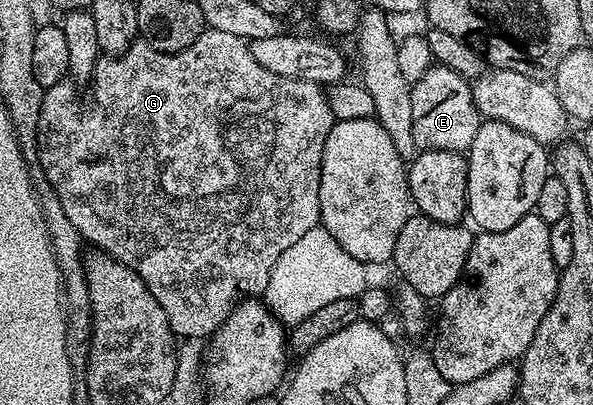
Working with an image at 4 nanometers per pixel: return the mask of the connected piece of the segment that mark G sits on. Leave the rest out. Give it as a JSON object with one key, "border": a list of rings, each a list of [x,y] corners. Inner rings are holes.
{"border":[[[209,27],[202,32],[200,39],[196,39],[196,43],[192,43],[192,47],[179,53],[161,53],[139,39],[127,53],[99,56],[96,73],[102,77],[122,77],[122,86],[113,85],[110,81],[96,86],[94,102],[87,109],[78,102],[69,84],[53,85],[43,92],[42,118],[38,124],[36,145],[42,169],[50,180],[47,181],[49,188],[54,190],[64,207],[64,215],[72,219],[72,227],[76,227],[83,239],[89,244],[91,241],[101,252],[140,275],[148,291],[152,291],[156,303],[164,307],[164,315],[168,315],[175,338],[209,339],[234,309],[240,297],[238,289],[243,289],[246,295],[265,294],[272,267],[276,267],[276,259],[280,259],[280,255],[284,255],[284,251],[288,251],[288,247],[292,247],[292,243],[298,242],[306,232],[319,228],[321,159],[325,140],[335,124],[330,98],[323,86],[311,81],[288,79],[268,71],[268,67],[260,67],[253,48],[243,38]]]}

